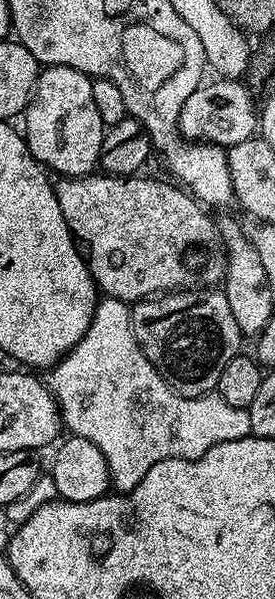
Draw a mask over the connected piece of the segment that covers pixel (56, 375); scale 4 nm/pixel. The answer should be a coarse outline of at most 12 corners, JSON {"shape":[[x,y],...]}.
{"shape":[[127,301],[46,384],[126,495],[162,459],[252,432],[247,409],[182,397],[146,359]]}

